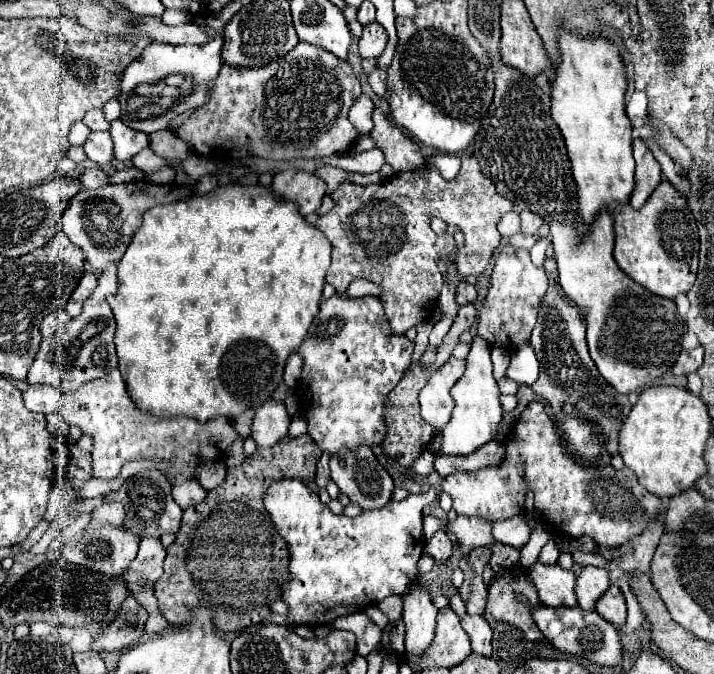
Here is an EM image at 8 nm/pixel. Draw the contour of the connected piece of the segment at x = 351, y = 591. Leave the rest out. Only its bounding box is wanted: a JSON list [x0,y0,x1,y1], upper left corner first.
[263,480,437,626]

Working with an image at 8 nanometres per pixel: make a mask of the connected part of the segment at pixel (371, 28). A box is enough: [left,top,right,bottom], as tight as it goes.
[359,22,387,58]

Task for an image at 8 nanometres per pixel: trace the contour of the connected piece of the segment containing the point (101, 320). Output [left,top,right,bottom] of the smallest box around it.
[29,264,117,392]

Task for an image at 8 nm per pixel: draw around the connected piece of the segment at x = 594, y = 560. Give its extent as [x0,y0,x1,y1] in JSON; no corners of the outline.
[572,551,608,569]

